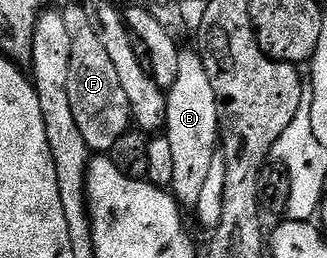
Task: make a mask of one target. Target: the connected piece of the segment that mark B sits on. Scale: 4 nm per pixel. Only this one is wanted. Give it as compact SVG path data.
M193 50L182 51L179 58L179 74L175 74L175 82L167 89L167 110L163 129L167 142L171 142L171 154L175 158L175 178L171 185L171 195L182 209L196 209L199 194L202 193L207 173L210 172L211 162L219 156L220 127L215 90L211 90L211 78L207 78L207 70L203 66L200 55Z

